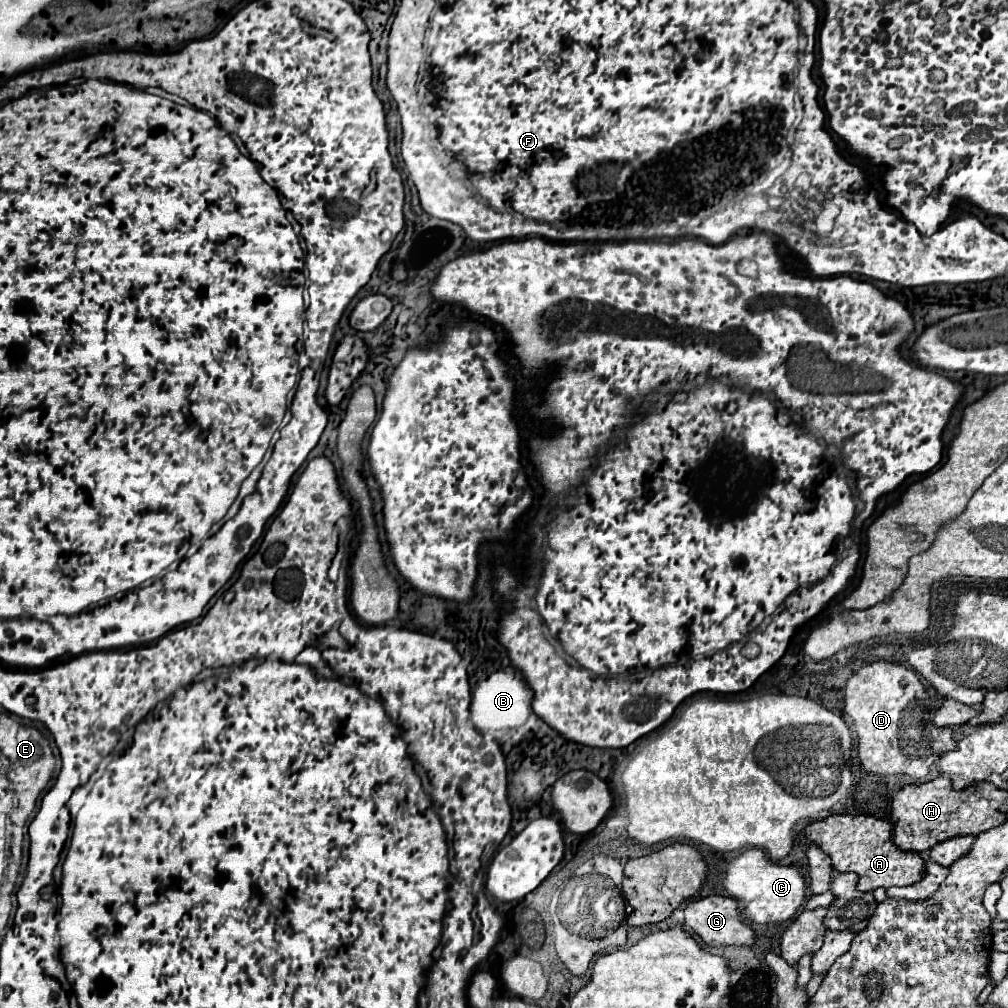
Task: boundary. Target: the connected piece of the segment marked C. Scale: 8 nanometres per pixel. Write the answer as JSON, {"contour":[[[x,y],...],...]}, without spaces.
{"contour":[[[747,848],[727,864],[723,888],[731,898],[737,900],[745,920],[753,924],[779,924],[795,918],[807,898],[805,880],[799,870],[793,866],[771,864],[767,854],[759,848]]]}

